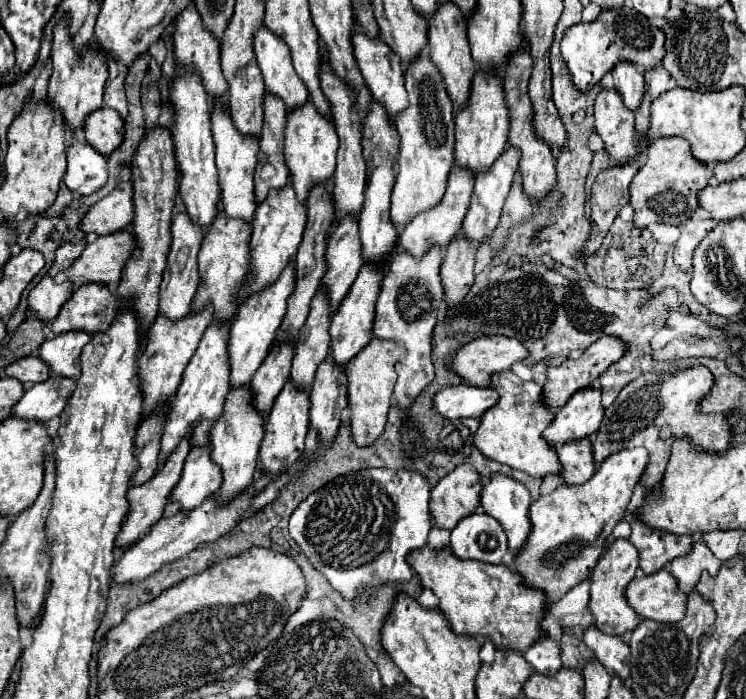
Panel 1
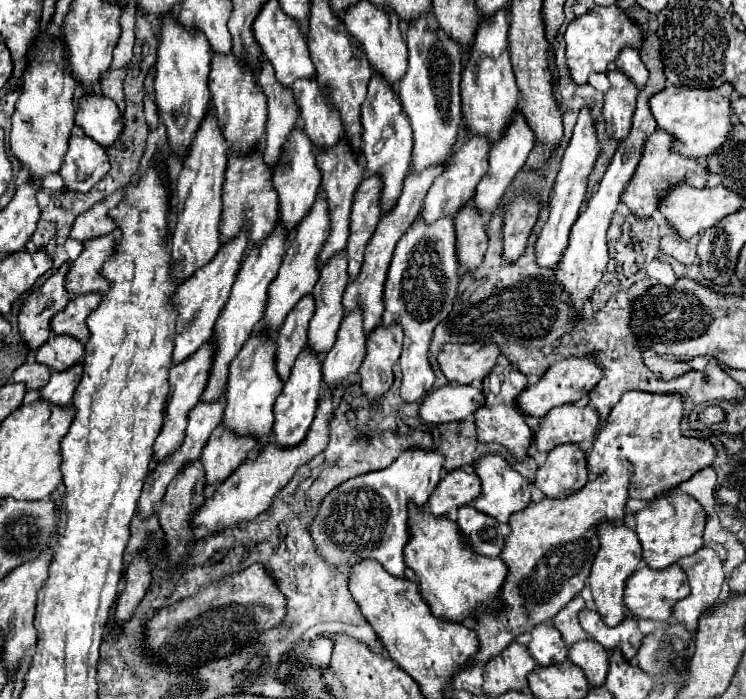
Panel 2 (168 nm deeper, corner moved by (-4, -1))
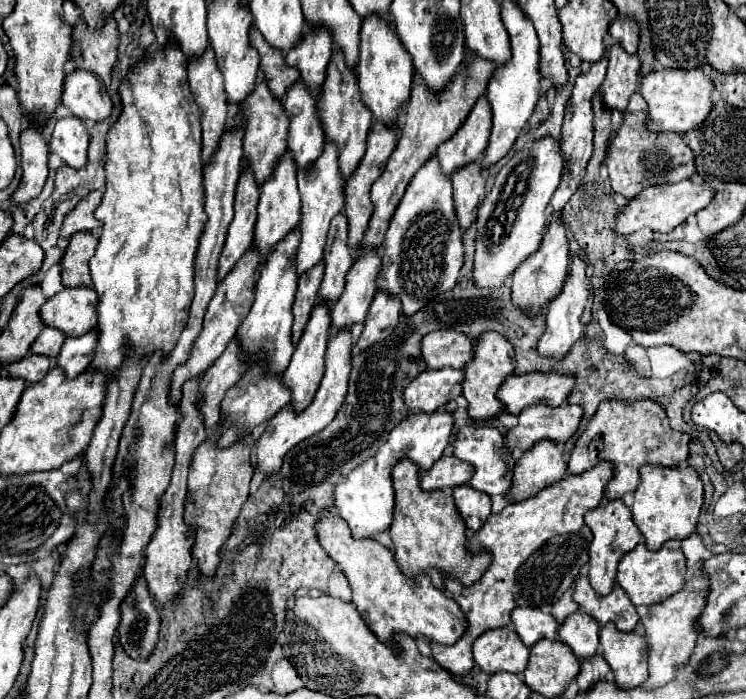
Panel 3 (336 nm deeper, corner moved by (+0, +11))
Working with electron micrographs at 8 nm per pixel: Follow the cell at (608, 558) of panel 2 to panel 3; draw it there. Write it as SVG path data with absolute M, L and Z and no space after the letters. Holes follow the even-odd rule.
M612 500L612 502L600 504L592 510L588 510L584 520L586 520L588 528L594 534L594 540L590 544L590 574L588 574L588 578L590 578L590 584L592 584L594 592L598 596L606 596L614 590L618 562L622 560L624 554L628 554L632 548L636 548L640 544L642 534L636 528L636 524L632 522L630 508L626 508L626 504L620 502L620 500Z

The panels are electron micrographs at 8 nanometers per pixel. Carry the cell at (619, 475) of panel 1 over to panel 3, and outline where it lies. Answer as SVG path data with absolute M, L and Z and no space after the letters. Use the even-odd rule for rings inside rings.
M600 462L582 474L570 474L564 480L540 490L536 496L510 502L502 512L492 514L488 524L472 536L470 548L486 548L494 560L486 574L472 586L464 588L458 580L444 576L446 588L468 618L466 634L452 646L432 644L434 660L452 674L466 674L474 666L472 644L488 628L502 628L510 624L510 612L516 606L546 606L554 604L578 578L580 570L588 564L588 550L592 532L584 524L584 514L596 508L604 498L604 488L612 480L614 466Z

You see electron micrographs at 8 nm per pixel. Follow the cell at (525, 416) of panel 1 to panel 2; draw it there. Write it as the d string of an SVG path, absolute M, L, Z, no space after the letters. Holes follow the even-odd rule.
M494 366L492 372L484 378L482 382L482 392L484 392L484 404L474 412L474 424L478 430L478 440L480 442L494 442L502 444L514 454L518 460L522 460L532 444L532 430L526 426L524 416L516 408L516 398L518 394L526 388L526 376L516 368L516 366Z

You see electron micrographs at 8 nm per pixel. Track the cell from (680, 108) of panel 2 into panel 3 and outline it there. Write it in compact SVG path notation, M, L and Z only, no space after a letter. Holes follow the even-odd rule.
M656 70L648 76L642 76L640 94L650 106L650 128L652 132L676 132L688 134L708 118L712 102L714 82L706 70Z

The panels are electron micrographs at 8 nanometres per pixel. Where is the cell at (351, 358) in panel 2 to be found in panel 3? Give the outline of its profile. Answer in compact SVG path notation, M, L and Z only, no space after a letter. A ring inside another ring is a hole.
M364 252L346 274L346 288L340 300L330 308L332 334L348 330L350 326L364 324L368 308L376 294L376 272L380 270L380 254Z

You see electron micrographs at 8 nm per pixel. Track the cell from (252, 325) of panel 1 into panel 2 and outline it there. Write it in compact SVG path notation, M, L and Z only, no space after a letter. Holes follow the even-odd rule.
M320 190L316 204L312 204L312 212L308 212L308 216L304 216L304 220L300 222L300 228L296 228L296 232L294 232L294 238L284 254L276 280L270 284L266 314L260 320L260 326L264 330L278 330L280 324L284 322L286 314L298 304L298 300L306 294L312 294L312 288L314 288L316 280L320 278L318 254L320 254L324 242L328 240L328 236L330 236L330 212L328 212L328 202L326 202L326 192Z

